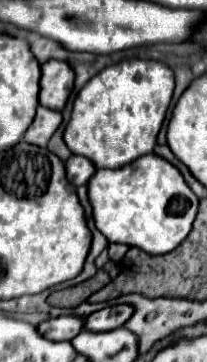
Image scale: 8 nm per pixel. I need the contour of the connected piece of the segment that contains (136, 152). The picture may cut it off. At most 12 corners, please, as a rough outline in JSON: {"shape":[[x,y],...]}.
{"shape":[[162,61],[102,69],[64,141],[98,169],[150,153],[174,91]]}

